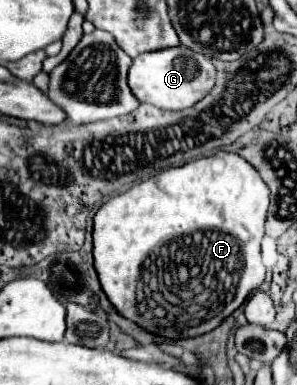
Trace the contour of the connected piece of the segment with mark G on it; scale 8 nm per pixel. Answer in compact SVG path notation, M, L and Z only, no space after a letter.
M185 46L155 50L139 54L129 68L129 86L131 92L147 104L165 110L185 110L203 100L215 86L215 66L211 58L195 54Z

